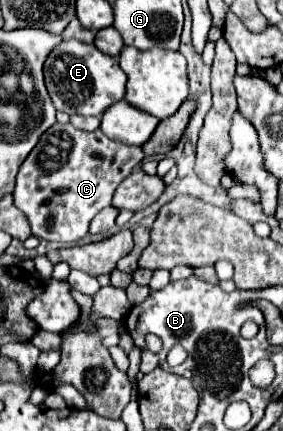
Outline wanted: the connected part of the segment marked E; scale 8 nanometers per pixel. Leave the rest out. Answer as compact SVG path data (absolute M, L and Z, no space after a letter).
M75 39L63 41L49 53L43 71L45 71L45 85L49 97L55 103L55 109L65 111L69 115L79 113L101 117L107 107L125 97L127 75L119 67L119 61L115 57L103 55L95 45L87 45Z

